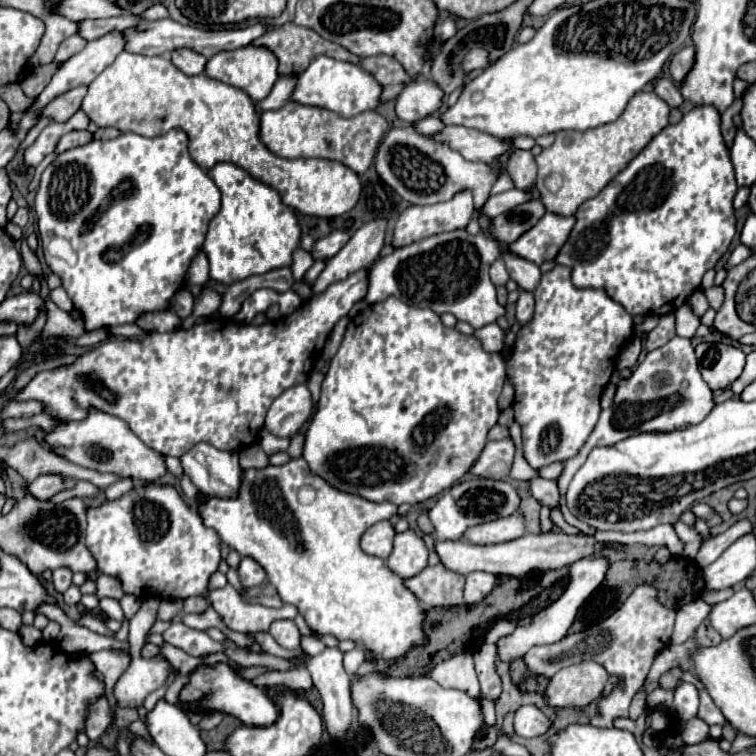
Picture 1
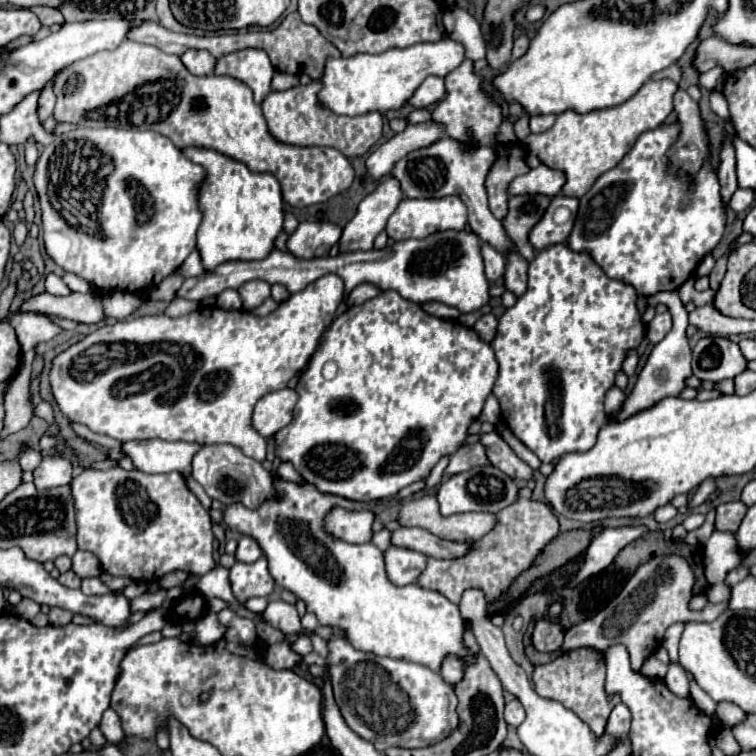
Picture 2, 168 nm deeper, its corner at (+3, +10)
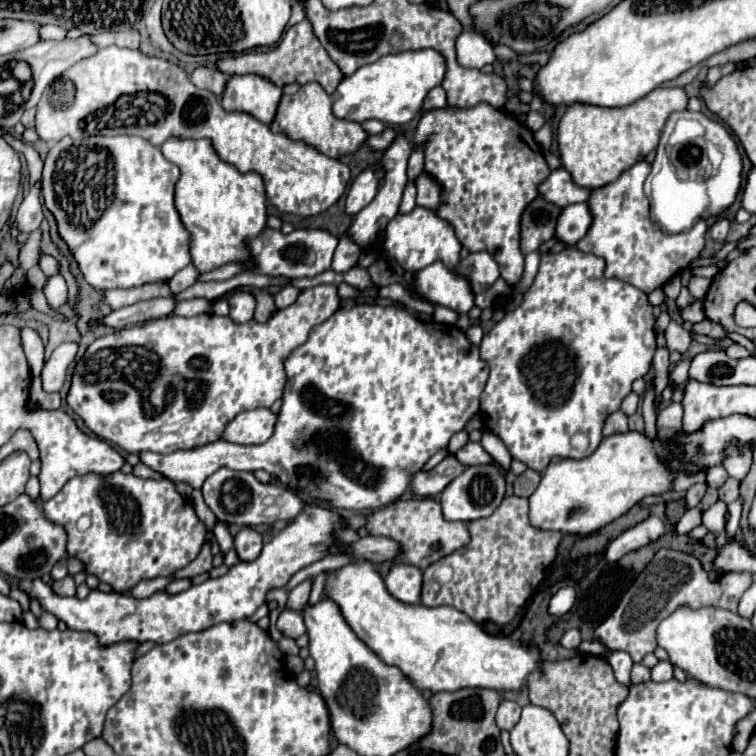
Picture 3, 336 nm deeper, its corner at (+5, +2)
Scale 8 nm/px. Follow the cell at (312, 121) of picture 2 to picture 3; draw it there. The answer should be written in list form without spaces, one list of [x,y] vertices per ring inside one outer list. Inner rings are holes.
[[[316,83],[302,85],[300,91],[294,95],[282,95],[276,117],[270,123],[270,129],[274,133],[284,133],[286,137],[294,141],[304,141],[306,145],[312,145],[314,149],[318,149],[320,153],[332,159],[340,159],[344,155],[356,153],[358,147],[362,147],[366,139],[370,137],[370,133],[362,125],[354,121],[336,119],[332,115],[332,97],[324,89],[320,89],[320,85]]]

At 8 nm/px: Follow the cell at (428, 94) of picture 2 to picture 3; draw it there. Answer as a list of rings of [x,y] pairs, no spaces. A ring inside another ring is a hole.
[[[434,87],[428,91],[422,103],[422,111],[432,111],[432,109],[442,109],[446,107],[446,91],[442,87]]]

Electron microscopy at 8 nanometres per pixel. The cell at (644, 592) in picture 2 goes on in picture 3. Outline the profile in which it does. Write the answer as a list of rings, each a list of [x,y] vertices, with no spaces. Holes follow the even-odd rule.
[[[660,549],[648,567],[636,577],[632,587],[624,593],[614,613],[594,631],[594,637],[600,639],[608,649],[622,649],[630,653],[634,663],[640,663],[650,651],[658,647],[656,627],[662,619],[672,615],[678,607],[718,607],[736,611],[742,593],[752,585],[750,573],[726,573],[720,579],[710,579],[702,569],[700,561],[692,555]]]

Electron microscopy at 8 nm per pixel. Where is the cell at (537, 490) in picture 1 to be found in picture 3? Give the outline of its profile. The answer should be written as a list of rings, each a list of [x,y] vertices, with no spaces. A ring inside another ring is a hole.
[[[466,443],[458,453],[456,457],[460,459],[460,463],[464,465],[490,465],[492,463],[492,457],[490,453],[486,453],[486,449],[480,445],[480,443]]]

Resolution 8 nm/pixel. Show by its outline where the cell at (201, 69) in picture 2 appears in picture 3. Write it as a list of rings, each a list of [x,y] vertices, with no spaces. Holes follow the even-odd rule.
[[[196,67],[192,73],[190,73],[190,81],[200,87],[200,89],[208,89],[212,93],[216,93],[220,97],[222,89],[224,89],[224,81],[226,81],[226,75],[220,73],[218,69],[210,69],[210,67]]]

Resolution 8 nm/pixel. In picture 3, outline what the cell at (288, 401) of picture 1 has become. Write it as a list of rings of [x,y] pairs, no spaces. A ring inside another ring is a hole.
[[[252,409],[240,413],[232,423],[228,423],[228,429],[224,431],[224,441],[240,443],[240,445],[258,445],[266,443],[276,427],[278,415],[270,409]]]

